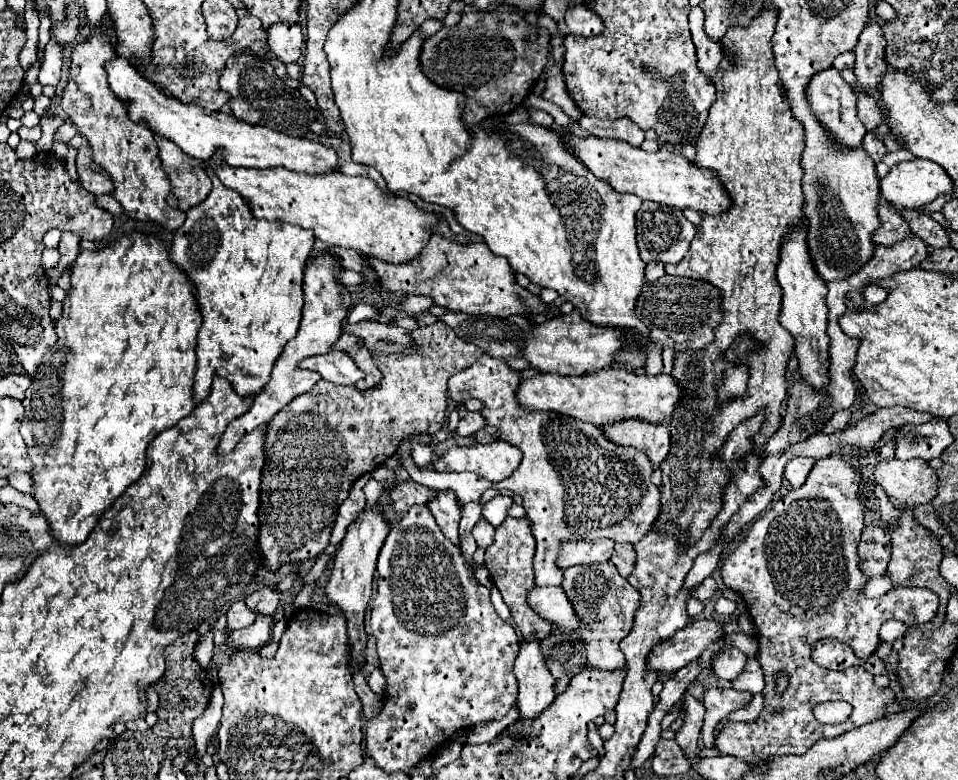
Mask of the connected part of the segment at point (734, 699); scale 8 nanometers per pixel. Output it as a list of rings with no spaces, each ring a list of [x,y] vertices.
[[[712,687],[704,693],[702,705],[706,707],[704,727],[702,727],[702,743],[710,749],[714,747],[714,729],[716,725],[728,717],[732,711],[744,709],[752,701],[752,693],[736,691],[732,687]]]

